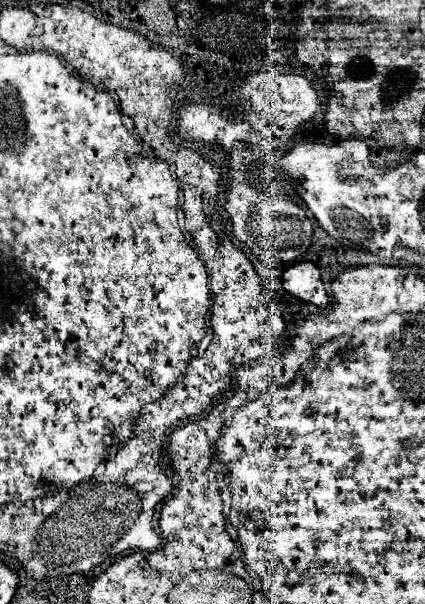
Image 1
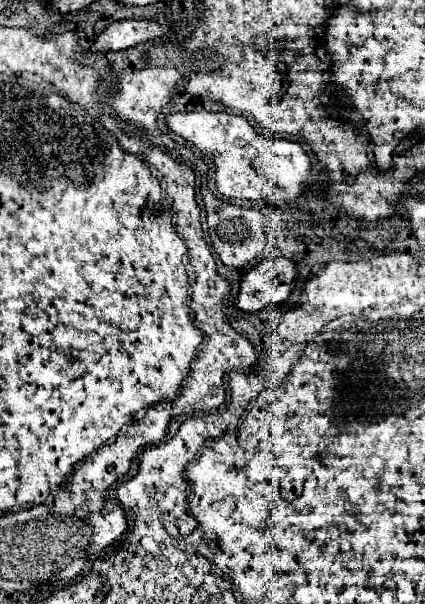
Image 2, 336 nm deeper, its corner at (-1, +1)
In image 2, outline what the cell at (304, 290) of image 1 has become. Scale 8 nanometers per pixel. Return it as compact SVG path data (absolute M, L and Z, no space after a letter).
M263 260L243 276L235 306L243 312L257 312L269 304L279 306L293 292L295 276L297 266L291 260Z

